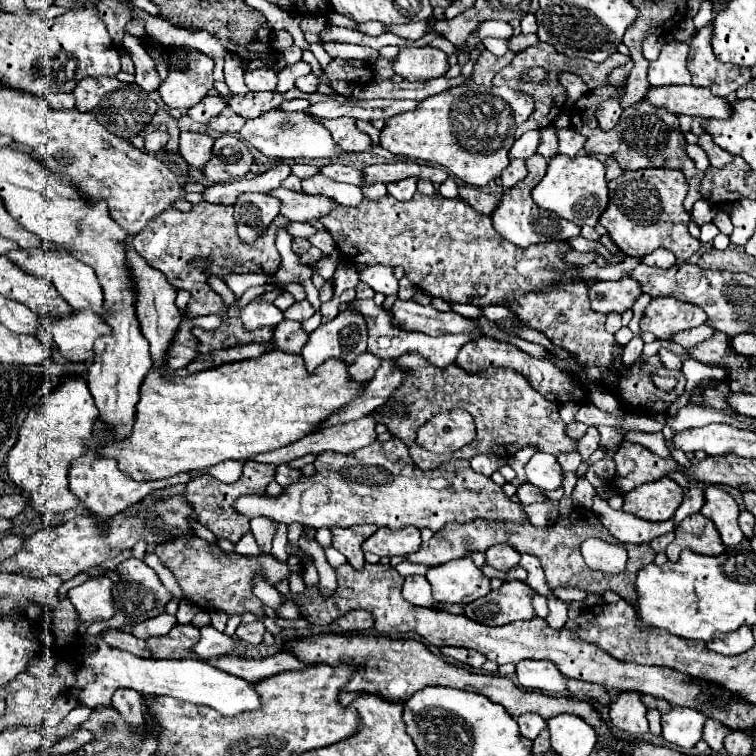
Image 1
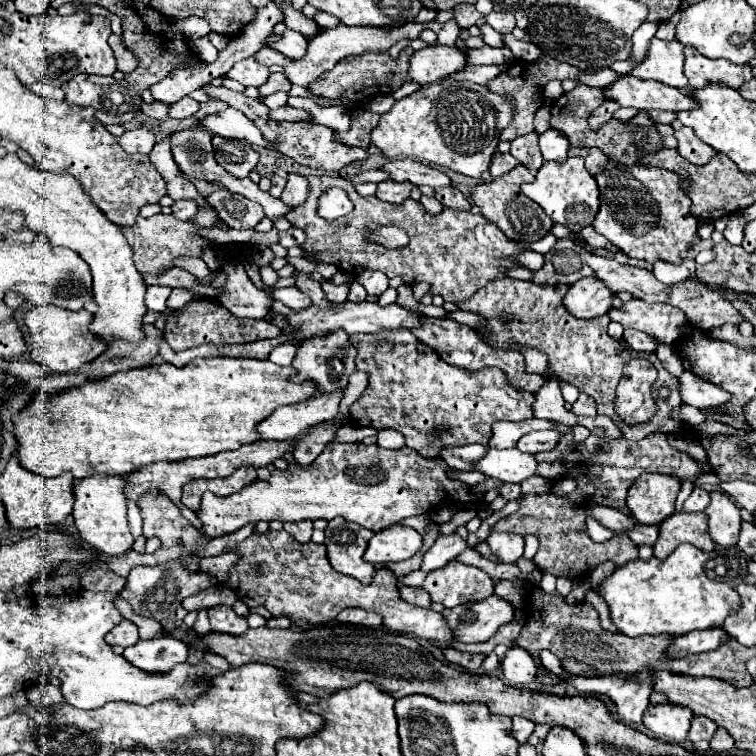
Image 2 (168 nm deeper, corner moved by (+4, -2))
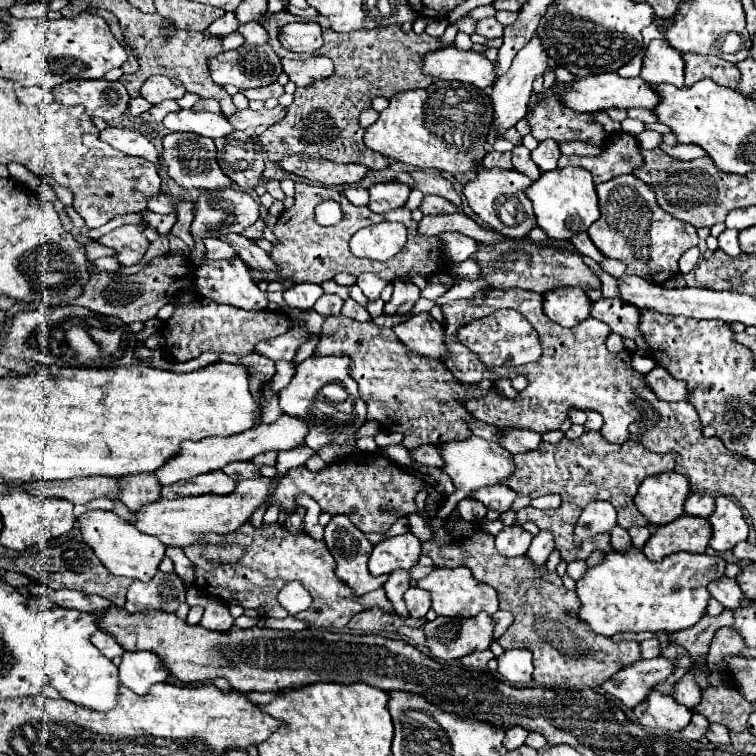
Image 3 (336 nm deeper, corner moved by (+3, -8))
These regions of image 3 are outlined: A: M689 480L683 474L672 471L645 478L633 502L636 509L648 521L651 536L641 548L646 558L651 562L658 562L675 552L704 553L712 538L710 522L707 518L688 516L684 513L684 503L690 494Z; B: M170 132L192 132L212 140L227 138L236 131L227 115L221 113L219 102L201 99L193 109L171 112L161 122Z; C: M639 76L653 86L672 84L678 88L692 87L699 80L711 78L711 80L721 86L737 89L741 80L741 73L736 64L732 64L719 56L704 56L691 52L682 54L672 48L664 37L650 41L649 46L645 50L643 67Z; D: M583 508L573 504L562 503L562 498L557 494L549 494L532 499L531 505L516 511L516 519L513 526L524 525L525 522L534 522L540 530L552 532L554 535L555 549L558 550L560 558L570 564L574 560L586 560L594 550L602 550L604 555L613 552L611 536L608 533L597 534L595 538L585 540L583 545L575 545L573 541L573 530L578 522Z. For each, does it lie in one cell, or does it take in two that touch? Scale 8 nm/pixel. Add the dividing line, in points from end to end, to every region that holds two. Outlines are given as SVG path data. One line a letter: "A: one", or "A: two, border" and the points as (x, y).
A: two, border (684, 514), (668, 523), (652, 528)
B: two, border (193, 110), (207, 111), (220, 113)
C: two, border (683, 54), (681, 57), (684, 63), (685, 86)
D: two, border (563, 503), (555, 508), (539, 508), (531, 505)

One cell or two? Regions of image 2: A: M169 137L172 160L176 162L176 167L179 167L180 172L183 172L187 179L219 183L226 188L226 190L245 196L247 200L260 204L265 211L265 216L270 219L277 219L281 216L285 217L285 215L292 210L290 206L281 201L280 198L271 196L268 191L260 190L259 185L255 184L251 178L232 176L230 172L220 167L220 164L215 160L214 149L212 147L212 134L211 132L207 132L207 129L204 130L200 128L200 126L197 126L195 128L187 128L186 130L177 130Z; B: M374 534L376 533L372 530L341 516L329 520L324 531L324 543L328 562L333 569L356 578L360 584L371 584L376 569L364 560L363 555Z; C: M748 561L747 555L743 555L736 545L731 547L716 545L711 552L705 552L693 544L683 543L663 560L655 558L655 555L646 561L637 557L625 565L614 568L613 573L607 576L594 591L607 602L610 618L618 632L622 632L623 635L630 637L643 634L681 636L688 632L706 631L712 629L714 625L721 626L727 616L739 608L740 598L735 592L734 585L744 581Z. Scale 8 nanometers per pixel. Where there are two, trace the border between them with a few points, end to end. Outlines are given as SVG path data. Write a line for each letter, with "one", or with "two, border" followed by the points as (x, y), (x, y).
A: one
B: one
C: one

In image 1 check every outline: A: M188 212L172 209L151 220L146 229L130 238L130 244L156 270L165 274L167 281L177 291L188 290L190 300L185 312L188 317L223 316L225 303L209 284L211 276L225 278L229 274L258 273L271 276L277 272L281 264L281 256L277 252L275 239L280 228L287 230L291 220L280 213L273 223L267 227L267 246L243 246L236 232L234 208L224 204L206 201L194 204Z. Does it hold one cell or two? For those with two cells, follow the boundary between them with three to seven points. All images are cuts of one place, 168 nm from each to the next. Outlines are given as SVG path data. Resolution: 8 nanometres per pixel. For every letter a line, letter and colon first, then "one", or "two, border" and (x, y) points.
A: one

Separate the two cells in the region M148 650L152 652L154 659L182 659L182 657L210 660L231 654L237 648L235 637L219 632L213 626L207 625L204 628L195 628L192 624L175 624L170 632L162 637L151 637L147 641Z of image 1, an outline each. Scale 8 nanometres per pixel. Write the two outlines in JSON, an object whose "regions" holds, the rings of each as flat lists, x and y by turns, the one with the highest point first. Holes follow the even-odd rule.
{"regions":[[[175,624,170,632,162,637,148,638,148,650,154,659,182,659,182,657,198,658,194,646,199,642,200,629,192,624]],[[213,626,200,628,199,642,195,643,194,651,200,660,210,660,231,654,237,648,235,637,219,632]]]}

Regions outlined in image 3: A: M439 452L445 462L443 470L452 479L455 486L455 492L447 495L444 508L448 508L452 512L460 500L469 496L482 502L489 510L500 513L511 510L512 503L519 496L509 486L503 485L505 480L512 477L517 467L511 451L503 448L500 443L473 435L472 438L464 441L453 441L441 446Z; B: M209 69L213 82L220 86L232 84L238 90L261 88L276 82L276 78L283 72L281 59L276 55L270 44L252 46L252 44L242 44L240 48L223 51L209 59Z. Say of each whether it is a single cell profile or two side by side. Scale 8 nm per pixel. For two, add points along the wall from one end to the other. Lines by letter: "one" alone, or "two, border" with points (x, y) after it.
A: two, border (502, 484), (497, 483), (481, 487), (470, 496)
B: one

